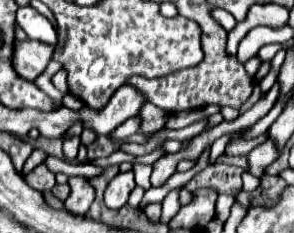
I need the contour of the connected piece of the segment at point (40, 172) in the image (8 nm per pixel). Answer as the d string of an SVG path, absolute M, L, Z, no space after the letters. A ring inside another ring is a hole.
M39 165L29 175L25 175L25 181L37 191L51 191L55 187L55 173L51 173L45 165Z

